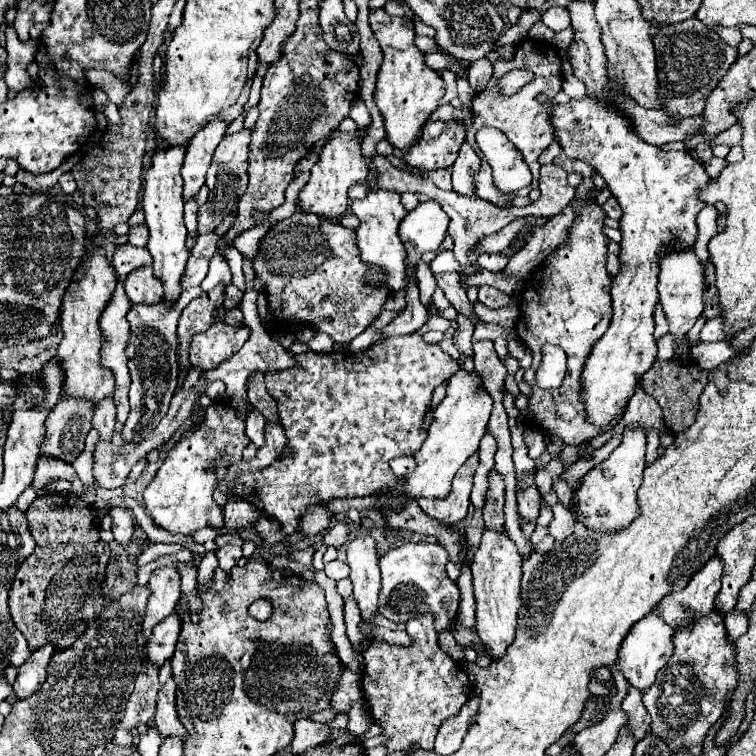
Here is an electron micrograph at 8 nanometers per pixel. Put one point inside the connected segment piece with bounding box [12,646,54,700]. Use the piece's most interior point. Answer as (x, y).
(31, 674)

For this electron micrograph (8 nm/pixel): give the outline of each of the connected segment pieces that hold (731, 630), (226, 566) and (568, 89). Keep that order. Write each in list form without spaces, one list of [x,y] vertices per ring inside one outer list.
[[[730,612],[730,614],[726,614],[724,624],[726,624],[726,638],[730,642],[734,642],[738,636],[742,636],[748,630],[748,618],[744,614]]]
[[[222,546],[216,550],[216,558],[218,558],[218,566],[224,572],[230,572],[236,566],[236,562],[242,558],[242,550],[238,546]]]
[[[566,76],[564,82],[562,82],[562,90],[574,100],[574,98],[582,98],[582,94],[586,92],[584,90],[584,84],[576,78],[576,76]]]

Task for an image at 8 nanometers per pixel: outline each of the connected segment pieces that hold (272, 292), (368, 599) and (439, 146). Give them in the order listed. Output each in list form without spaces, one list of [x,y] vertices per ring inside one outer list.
[[[300,214],[278,222],[262,238],[260,252],[254,262],[254,272],[264,284],[270,314],[278,326],[290,324],[310,324],[314,330],[328,334],[334,342],[350,342],[360,332],[364,332],[374,318],[382,312],[382,304],[388,290],[376,290],[376,286],[364,286],[364,274],[368,266],[360,262],[360,252],[356,250],[356,232],[344,228],[338,222],[320,222],[314,214]]]
[[[356,532],[356,536],[348,542],[348,564],[350,564],[350,580],[354,584],[354,598],[358,600],[362,620],[372,626],[370,618],[378,612],[378,592],[380,592],[380,568],[378,556],[374,548],[374,538],[370,534]]]
[[[462,120],[426,122],[420,144],[416,144],[406,154],[404,164],[408,168],[416,168],[416,176],[422,176],[424,170],[450,168],[458,158],[460,146],[464,142],[464,132],[466,126]]]

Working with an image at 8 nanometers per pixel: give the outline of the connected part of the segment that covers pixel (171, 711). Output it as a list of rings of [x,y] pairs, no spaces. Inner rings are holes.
[[[170,678],[164,686],[160,686],[156,696],[156,730],[164,734],[176,734],[178,738],[184,738],[184,726],[180,726],[180,720],[176,720],[176,682]]]

